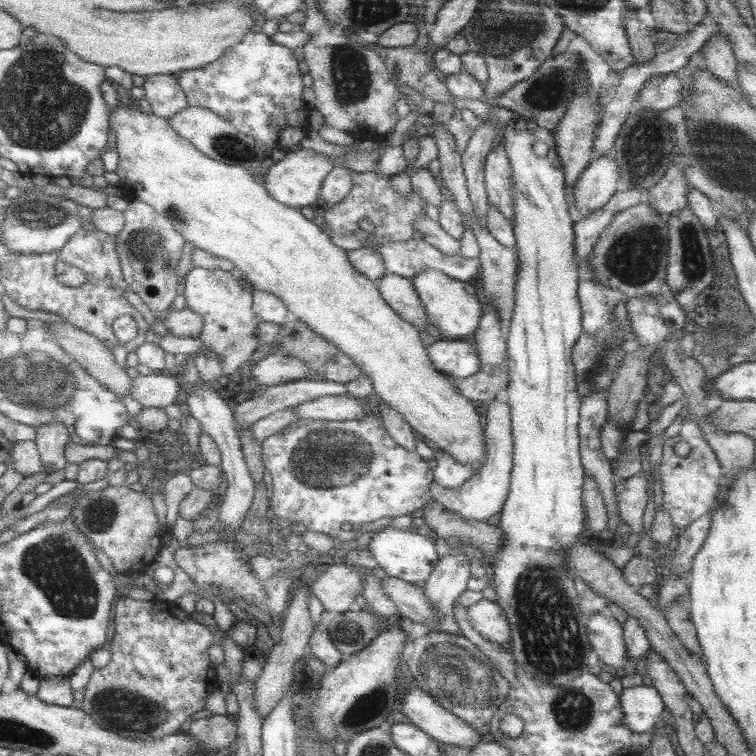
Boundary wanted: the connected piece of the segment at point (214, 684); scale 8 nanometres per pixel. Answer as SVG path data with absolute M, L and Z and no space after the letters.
M123 598L117 602L115 630L111 640L113 660L101 670L95 670L89 686L85 688L85 698L81 708L91 714L99 724L107 730L121 734L131 740L149 740L149 738L165 738L171 734L179 734L191 722L189 716L203 710L211 692L215 692L221 684L217 666L209 658L211 646L223 646L225 634L219 630L211 630L205 624L193 620L181 620L175 614L161 612L155 608L155 600L143 602L133 598Z

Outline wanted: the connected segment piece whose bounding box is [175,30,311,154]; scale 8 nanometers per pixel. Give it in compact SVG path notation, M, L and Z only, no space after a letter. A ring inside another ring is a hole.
M261 30L249 32L243 38L243 42L239 42L239 46L233 46L227 54L223 54L223 58L219 58L219 62L213 62L211 66L205 66L205 68L179 72L179 74L175 74L175 78L179 78L179 84L187 92L191 106L203 106L203 108L209 108L209 110L221 114L239 132L255 138L265 150L273 148L275 154L277 154L277 146L285 148L285 150L291 146L297 148L299 142L311 130L309 122L307 122L311 106L305 104L305 100L303 100L305 82L303 82L303 72L299 68L299 60L295 56L293 48L275 42L275 38L263 34Z

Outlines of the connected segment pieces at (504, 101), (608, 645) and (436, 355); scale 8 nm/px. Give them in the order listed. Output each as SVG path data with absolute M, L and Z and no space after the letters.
M557 54L551 56L549 60L545 60L529 78L525 78L523 82L517 82L513 88L507 88L503 92L503 96L497 98L499 108L507 108L511 112L515 112L515 116L531 120L533 124L553 132L561 120L561 116L565 116L567 106L571 96L577 90L579 84L579 76L583 72L583 60L579 54Z
M591 614L591 616L587 618L585 630L587 630L589 646L591 646L591 650L597 654L599 664L613 666L615 670L621 672L621 666L627 662L627 650L625 650L625 642L623 642L623 624L617 622L615 618L607 618L605 614Z
M439 340L429 346L431 362L439 372L451 376L453 380L467 380L483 370L483 356L475 348L473 340Z

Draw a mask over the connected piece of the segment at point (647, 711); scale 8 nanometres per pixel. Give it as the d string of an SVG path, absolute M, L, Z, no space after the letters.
M653 686L623 688L619 702L623 720L635 734L653 730L661 722L661 712L665 710L663 700Z

